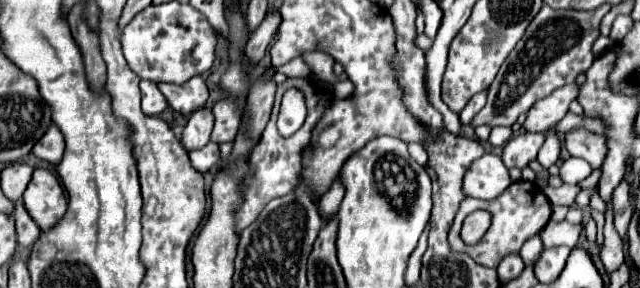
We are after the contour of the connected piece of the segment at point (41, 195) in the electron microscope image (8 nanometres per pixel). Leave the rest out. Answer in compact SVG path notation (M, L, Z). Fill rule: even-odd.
M45 168L33 170L33 178L23 194L23 202L29 210L29 216L33 216L41 230L51 228L65 214L67 208L61 182L51 170Z

